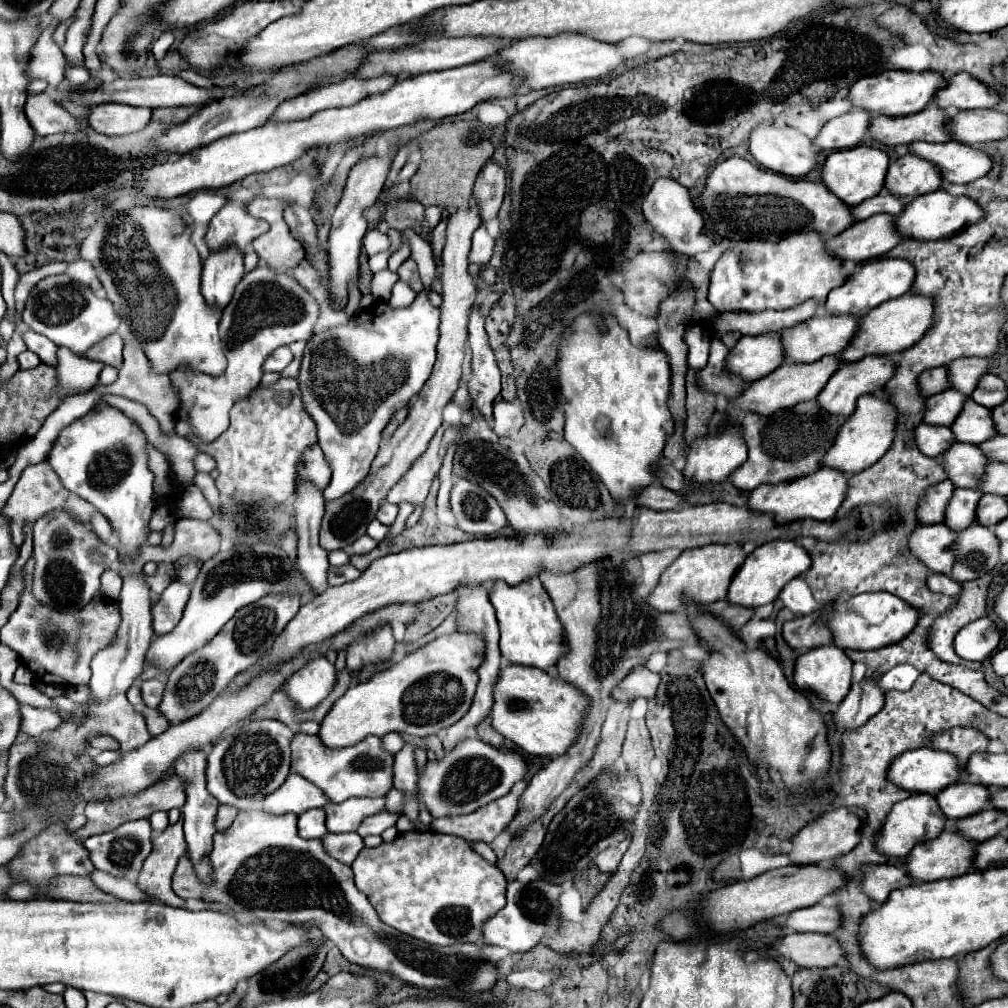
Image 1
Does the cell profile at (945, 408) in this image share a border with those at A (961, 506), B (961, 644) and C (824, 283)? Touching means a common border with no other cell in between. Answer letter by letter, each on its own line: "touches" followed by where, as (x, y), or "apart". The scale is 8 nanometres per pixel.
A: apart
B: apart
C: apart

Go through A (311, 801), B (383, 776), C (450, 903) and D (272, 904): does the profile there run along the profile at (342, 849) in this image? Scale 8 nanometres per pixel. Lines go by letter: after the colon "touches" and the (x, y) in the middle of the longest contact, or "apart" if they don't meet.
A: apart
B: apart
C: touches (356, 856)
D: touches (332, 856)

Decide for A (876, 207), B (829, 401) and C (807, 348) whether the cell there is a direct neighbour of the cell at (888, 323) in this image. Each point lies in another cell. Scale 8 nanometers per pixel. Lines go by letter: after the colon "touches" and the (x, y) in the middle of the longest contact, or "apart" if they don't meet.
A: apart
B: touches (865, 357)
C: touches (851, 339)

